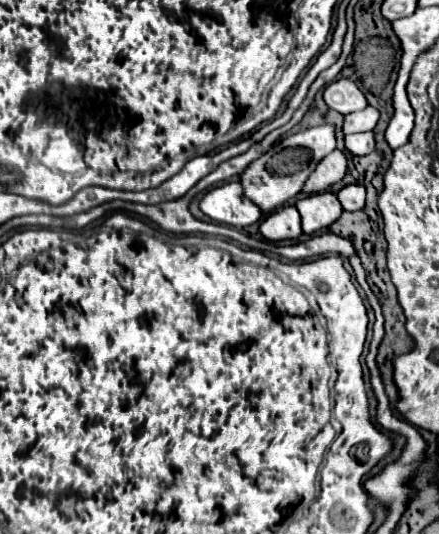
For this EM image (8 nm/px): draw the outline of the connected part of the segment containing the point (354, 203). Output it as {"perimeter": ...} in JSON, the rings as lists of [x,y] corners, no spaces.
{"perimeter":[[[345,185],[337,191],[337,199],[343,211],[359,211],[365,205],[365,187],[361,185]]]}

